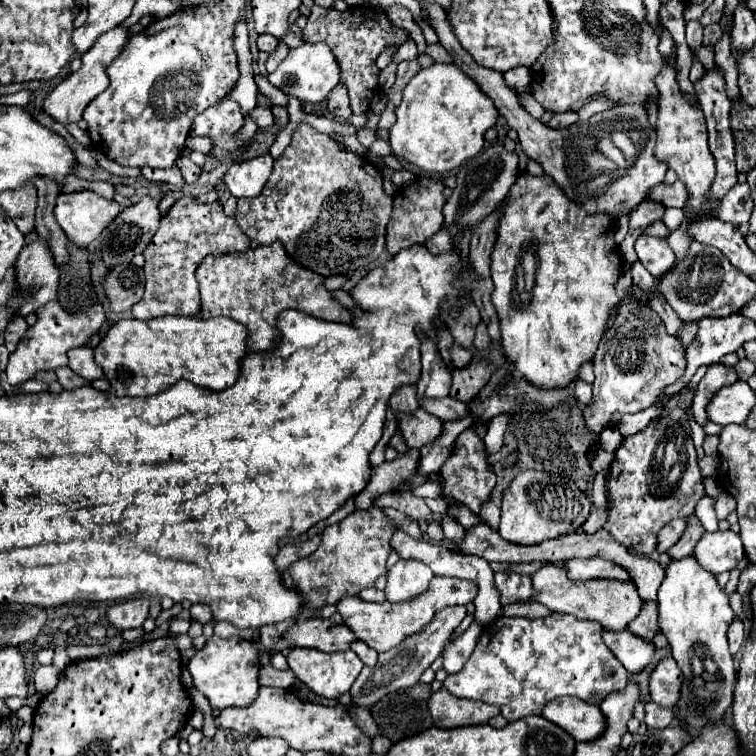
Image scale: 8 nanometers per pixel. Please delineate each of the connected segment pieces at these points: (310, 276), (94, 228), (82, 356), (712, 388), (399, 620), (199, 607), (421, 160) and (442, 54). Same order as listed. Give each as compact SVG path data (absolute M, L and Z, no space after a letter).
M282 242L268 246L254 246L246 252L208 256L196 270L202 294L202 318L228 316L244 324L250 332L248 350L250 352L268 352L280 342L278 314L282 310L294 308L308 316L320 320L332 320L350 324L354 318L348 308L344 308L332 292L324 286L324 276L296 264L284 250Z
M92 190L60 194L56 200L56 220L76 246L88 246L120 214L122 206Z
M90 346L72 348L72 350L68 352L68 358L70 358L68 366L70 366L76 374L80 374L80 376L84 376L84 378L88 378L88 380L96 380L96 378L102 378L102 376L104 376L102 368L100 368L100 366L96 364L96 360L94 360L94 350L92 350Z
M712 364L708 366L708 372L706 376L700 380L698 388L696 388L696 396L692 400L692 412L694 412L694 418L700 426L704 426L708 422L706 418L706 404L708 404L708 398L720 390L720 386L728 386L728 384L734 384L738 380L738 372L734 366L724 366L724 364Z
M434 576L430 582L430 588L420 594L420 598L412 598L412 602L364 602L358 596L344 596L338 604L336 610L342 614L344 624L350 626L350 630L366 642L370 648L376 652L386 652L394 646L398 646L404 638L412 636L412 632L418 632L418 628L424 628L432 616L446 608L446 606L458 606L458 604L468 604L476 598L478 586L470 580L460 580L460 578L446 578L446 576Z
M192 604L192 606L190 606L190 614L192 614L194 620L200 620L202 624L206 624L206 622L212 618L210 606L204 606L204 604Z
M454 62L450 64L434 64L430 68L422 68L404 88L402 104L396 110L396 124L390 128L390 146L396 158L414 164L426 172L450 172L458 168L464 160L474 158L484 146L484 134L488 128L496 126L498 110L494 102L478 88L478 84L466 76Z
M428 44L426 54L432 56L436 62L450 62L450 54L442 48L442 44Z

